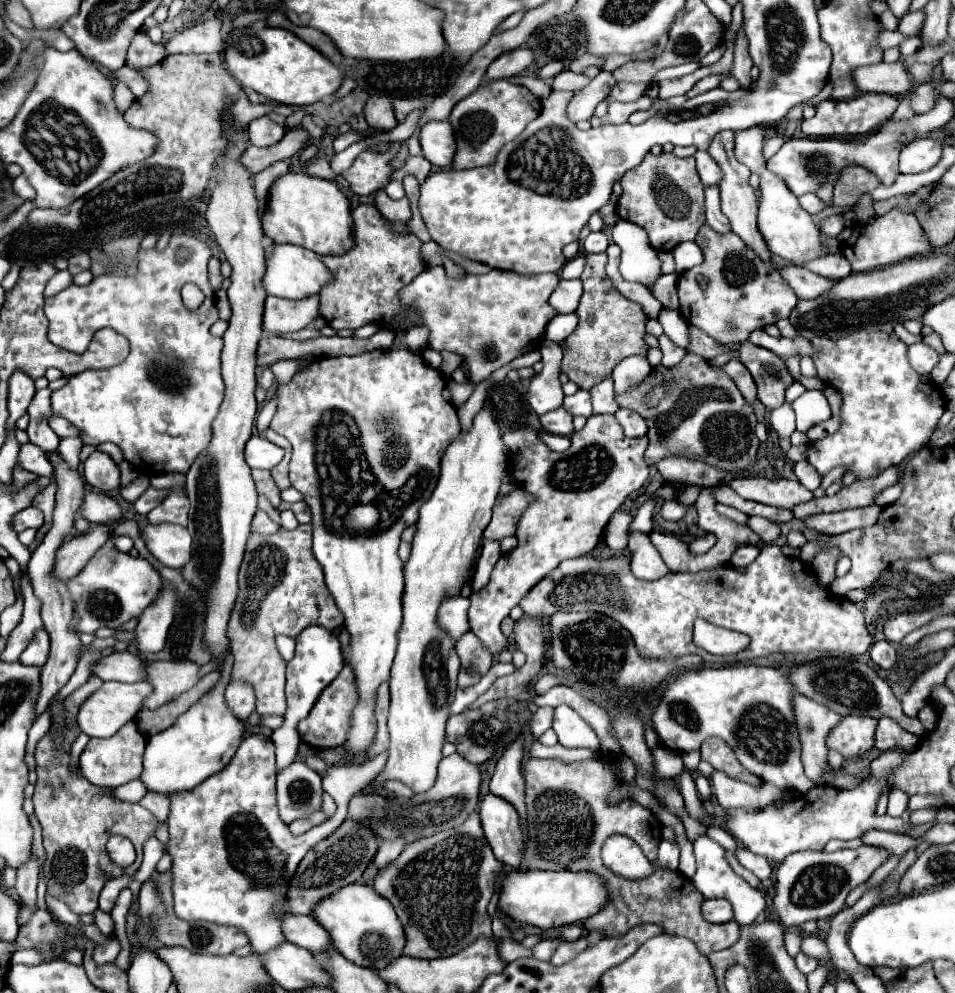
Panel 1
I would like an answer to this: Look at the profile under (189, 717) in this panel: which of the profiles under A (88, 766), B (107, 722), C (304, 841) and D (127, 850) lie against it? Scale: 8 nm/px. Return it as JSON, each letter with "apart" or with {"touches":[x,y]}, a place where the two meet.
{"A":{"touches":[142,757]},"B":"apart","C":{"touches":[210,775]},"D":"apart"}

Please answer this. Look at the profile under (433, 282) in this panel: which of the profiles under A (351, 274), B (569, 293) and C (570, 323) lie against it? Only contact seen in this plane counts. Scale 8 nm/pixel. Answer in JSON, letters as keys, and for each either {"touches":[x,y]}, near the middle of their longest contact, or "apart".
{"A":{"touches":[406,285]},"B":{"touches":[550,295]},"C":{"touches":[547,324]}}

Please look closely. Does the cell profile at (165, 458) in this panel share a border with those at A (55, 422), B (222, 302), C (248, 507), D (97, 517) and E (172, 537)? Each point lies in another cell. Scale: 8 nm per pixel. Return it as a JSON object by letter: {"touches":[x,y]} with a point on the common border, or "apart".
{"A":{"touches":[68,421]},"B":{"touches":[215,305]},"C":{"touches":[218,409]},"D":"apart","E":"apart"}

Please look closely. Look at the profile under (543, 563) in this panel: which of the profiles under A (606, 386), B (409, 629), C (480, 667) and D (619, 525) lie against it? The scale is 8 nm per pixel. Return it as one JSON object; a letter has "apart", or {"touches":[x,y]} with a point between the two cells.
{"A":{"touches":[603,413]},"B":{"touches":[502,440]},"C":{"touches":[482,643]},"D":{"touches":[608,521]}}

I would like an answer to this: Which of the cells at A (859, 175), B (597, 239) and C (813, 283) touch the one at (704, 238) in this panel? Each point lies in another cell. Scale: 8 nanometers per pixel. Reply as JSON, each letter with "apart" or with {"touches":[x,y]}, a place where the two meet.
{"A":"apart","B":"apart","C":{"touches":[787,283]}}

